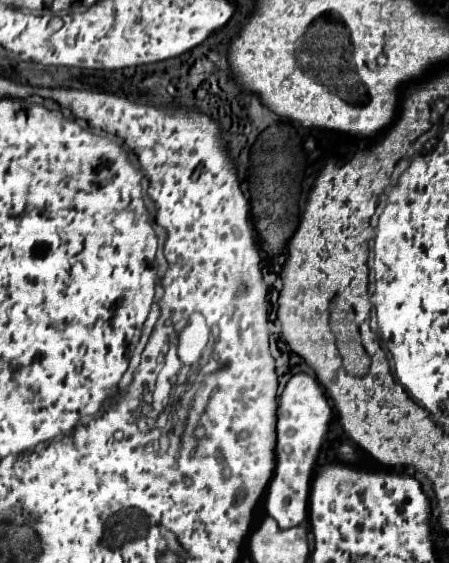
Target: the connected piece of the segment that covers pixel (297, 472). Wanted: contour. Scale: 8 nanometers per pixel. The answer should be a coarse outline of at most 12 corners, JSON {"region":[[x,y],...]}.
{"region":[[293,375],[279,395],[277,465],[265,511],[281,529],[307,515],[331,419],[319,381]]}

